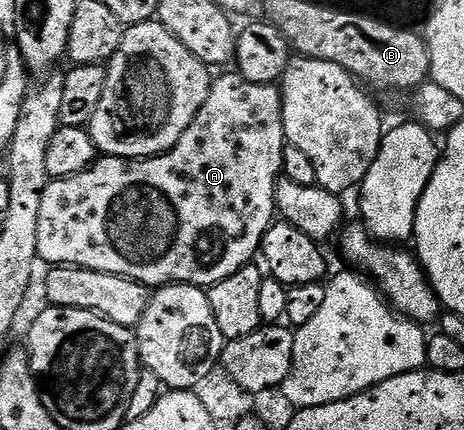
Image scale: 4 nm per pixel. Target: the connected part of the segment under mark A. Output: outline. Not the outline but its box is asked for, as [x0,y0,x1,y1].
[37,74,287,290]

